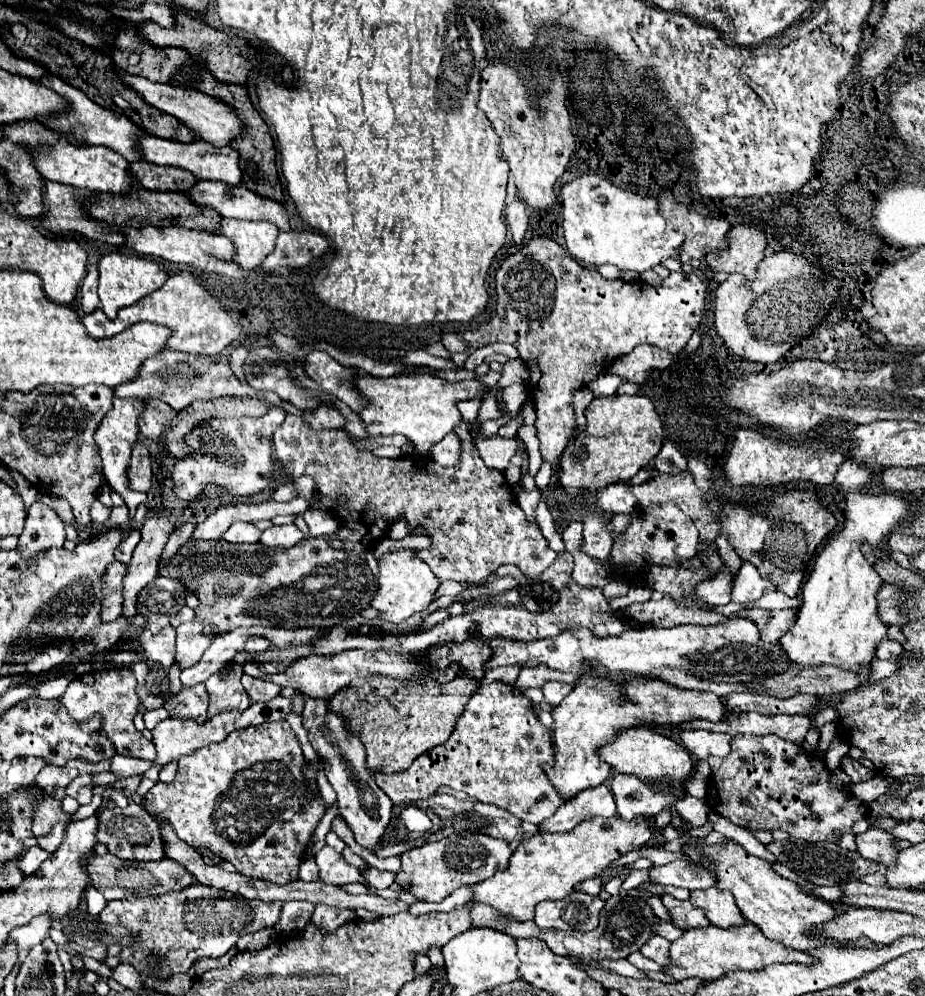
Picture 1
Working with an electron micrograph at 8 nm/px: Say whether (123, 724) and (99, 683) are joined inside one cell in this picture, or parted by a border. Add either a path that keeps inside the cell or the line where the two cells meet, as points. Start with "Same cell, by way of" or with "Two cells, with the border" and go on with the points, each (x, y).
Same cell, by way of (116, 725)

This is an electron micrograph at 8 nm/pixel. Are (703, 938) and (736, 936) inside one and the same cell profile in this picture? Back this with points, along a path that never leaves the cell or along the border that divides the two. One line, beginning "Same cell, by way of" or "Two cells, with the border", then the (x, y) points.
Same cell, by way of (720, 939)

